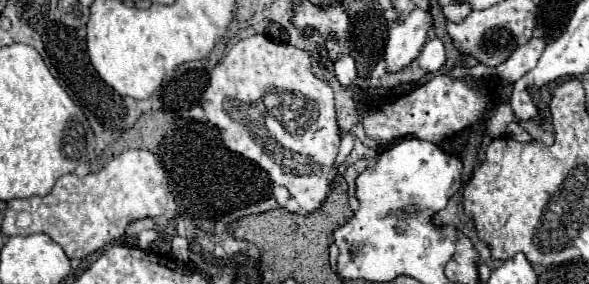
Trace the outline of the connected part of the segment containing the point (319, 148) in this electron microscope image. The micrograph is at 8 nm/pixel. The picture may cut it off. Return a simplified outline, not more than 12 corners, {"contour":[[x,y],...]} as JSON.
{"contour":[[238,41],[200,97],[308,213],[340,145],[308,51]]}

